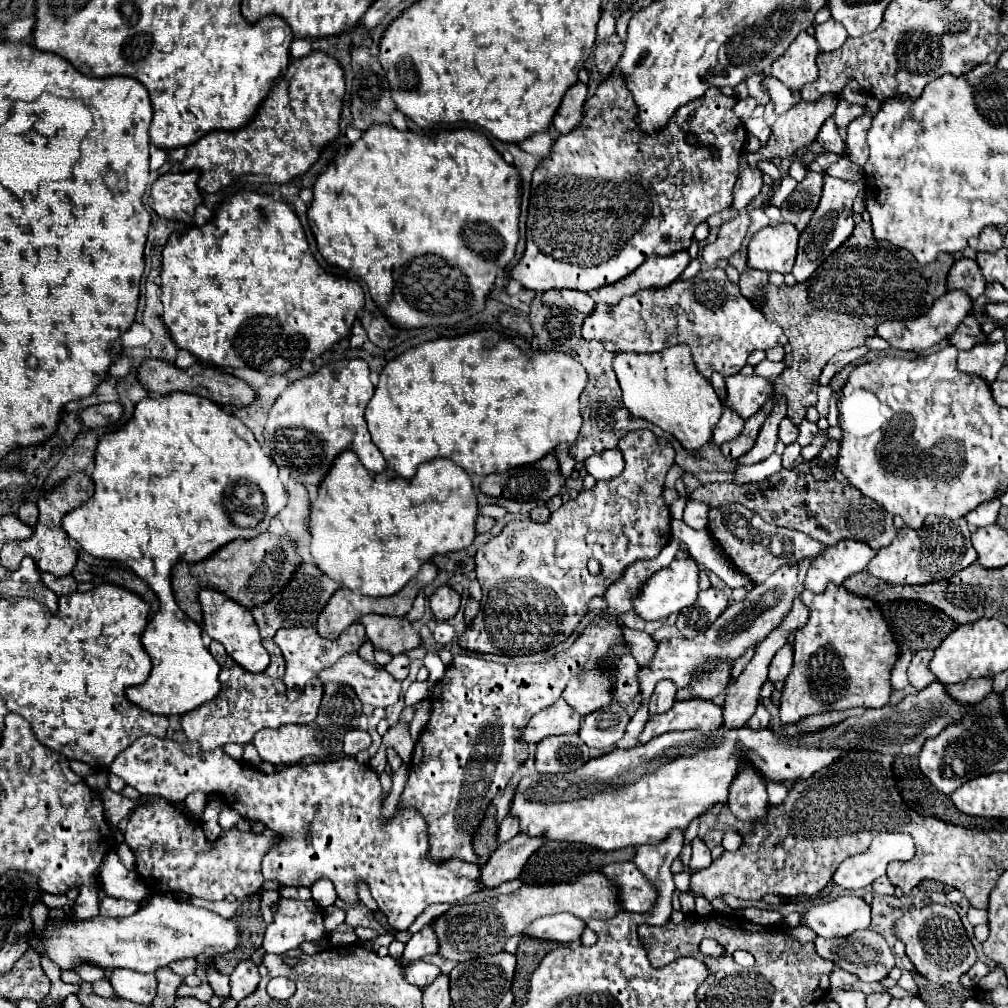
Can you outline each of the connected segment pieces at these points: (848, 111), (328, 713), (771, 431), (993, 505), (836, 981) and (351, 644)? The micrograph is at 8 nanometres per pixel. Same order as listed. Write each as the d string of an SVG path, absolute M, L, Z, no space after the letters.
M839 100L839 106L837 106L837 110L835 110L835 124L837 124L837 128L847 128L847 124L851 122L851 120L855 120L857 116L861 116L865 110L863 110L863 106L859 106L859 104L849 104L849 102L845 102L845 100Z
M327 682L323 702L319 706L319 714L313 724L285 724L277 730L261 730L253 738L253 744L261 760L273 766L293 764L303 760L305 756L339 754L343 750L343 736L359 726L359 718L361 718L361 702L357 696L353 696L353 690L343 684Z
M783 402L773 408L771 416L765 420L765 424L757 436L755 446L745 456L735 460L737 464L757 464L757 462L761 462L773 454L775 442L777 442L777 428L779 428L779 422L785 418L785 412L787 412L787 408Z
M989 500L989 502L985 502L985 504L979 504L973 512L967 512L967 514L965 514L965 520L967 520L971 526L977 526L977 528L979 528L979 526L989 526L989 524L995 522L999 508L1001 508L999 500Z
M841 968L831 972L831 986L833 988L851 988L857 980L859 980L857 976L853 976L853 974L849 974L849 972L841 970Z
M353 622L349 628L345 628L337 640L321 638L315 628L281 628L273 636L273 642L281 648L281 652L285 656L285 662L287 662L287 670L285 670L285 676L283 676L283 682L287 686L287 698L289 700L297 700L301 696L307 680L315 678L319 674L319 670L335 664L339 656L359 650L359 646L365 640L367 640L365 628L359 622Z

